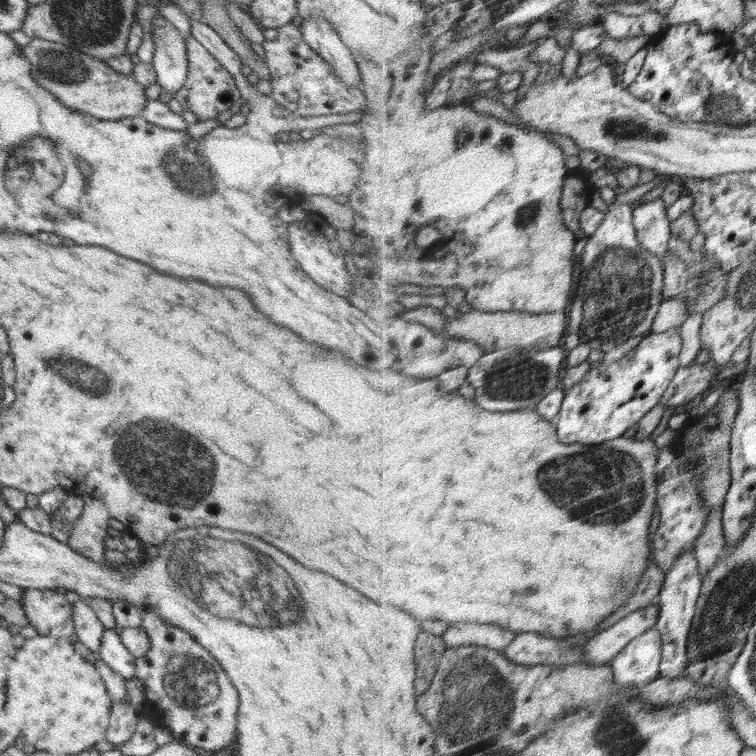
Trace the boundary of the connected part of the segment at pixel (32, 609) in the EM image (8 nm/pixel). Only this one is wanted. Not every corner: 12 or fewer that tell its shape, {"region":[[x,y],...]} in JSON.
{"region":[[54,589],[18,604],[40,635],[78,643],[72,604]]}

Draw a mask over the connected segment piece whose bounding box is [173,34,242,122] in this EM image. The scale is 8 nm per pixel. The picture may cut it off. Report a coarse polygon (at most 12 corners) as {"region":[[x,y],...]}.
{"region":[[190,34],[173,96],[198,122],[242,99],[233,76]]}

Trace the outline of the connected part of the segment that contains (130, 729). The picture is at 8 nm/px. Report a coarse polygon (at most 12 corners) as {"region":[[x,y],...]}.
{"region":[[127,700],[113,703],[105,740],[128,742],[138,712]]}

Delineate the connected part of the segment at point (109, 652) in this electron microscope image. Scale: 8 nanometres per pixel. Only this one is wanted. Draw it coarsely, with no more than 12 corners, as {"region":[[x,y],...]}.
{"region":[[105,629],[97,657],[125,679],[135,656],[118,629]]}

